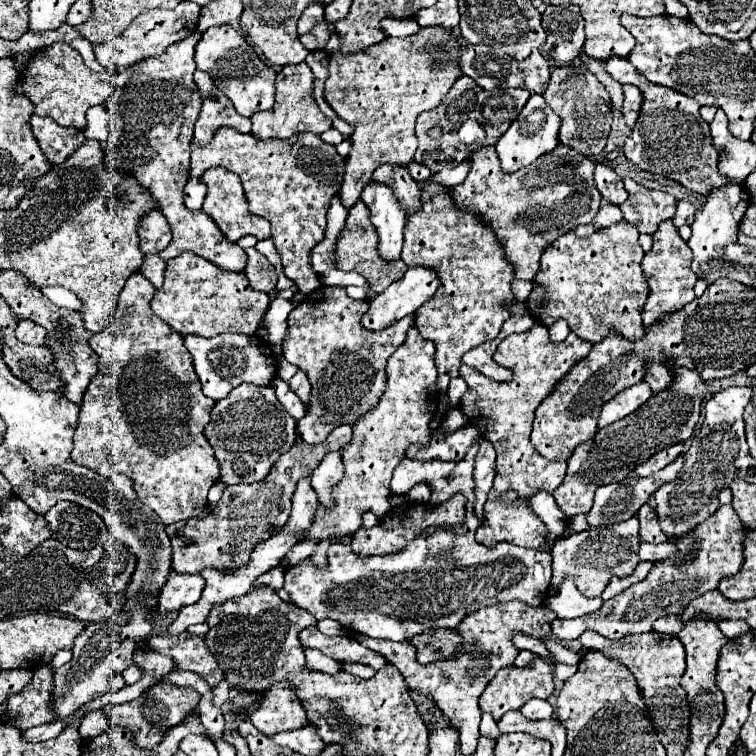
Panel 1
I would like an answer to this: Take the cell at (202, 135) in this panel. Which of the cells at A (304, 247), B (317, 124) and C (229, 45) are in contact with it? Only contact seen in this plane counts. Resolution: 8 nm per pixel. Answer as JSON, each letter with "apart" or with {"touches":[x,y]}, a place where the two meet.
{"A":{"touches":[217,131]},"B":{"touches":[251,126]},"C":{"touches":[223,92]}}

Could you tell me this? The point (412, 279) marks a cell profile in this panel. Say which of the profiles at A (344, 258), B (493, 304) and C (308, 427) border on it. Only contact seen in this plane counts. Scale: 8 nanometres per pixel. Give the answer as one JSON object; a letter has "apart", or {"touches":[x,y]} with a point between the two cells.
{"A":{"touches":[393,281]},"B":{"touches":[437,280]},"C":{"touches":[367,308]}}

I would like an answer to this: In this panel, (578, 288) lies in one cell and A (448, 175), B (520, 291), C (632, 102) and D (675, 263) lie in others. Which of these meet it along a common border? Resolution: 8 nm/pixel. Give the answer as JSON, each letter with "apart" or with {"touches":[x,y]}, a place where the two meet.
{"A":"apart","B":{"touches":[530,292]},"C":"apart","D":{"touches":[648,292]}}

